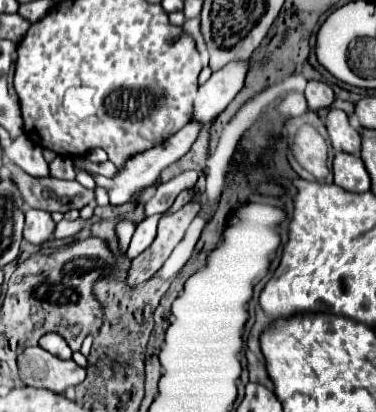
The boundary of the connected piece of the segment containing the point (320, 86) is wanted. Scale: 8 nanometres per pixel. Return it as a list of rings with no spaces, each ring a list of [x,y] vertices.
[[[309,82],[307,88],[305,88],[305,98],[307,98],[309,108],[313,112],[317,112],[321,108],[329,108],[333,104],[333,100],[335,100],[335,94],[323,82]]]

